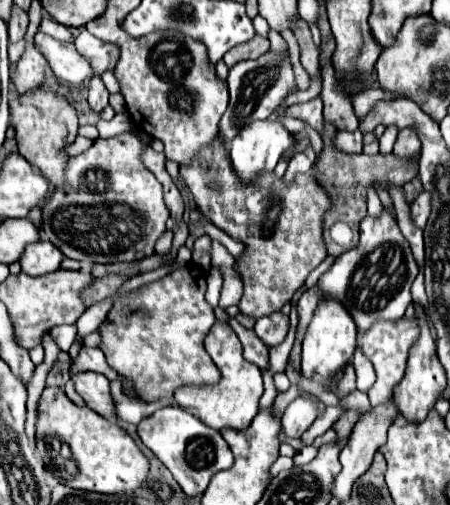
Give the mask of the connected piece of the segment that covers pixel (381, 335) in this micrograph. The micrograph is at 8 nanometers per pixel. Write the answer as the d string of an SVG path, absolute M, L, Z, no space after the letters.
M398 319L398 321L378 321L370 331L358 335L358 347L362 347L364 355L374 363L376 369L376 383L374 383L374 391L378 395L384 393L384 403L388 403L392 399L392 387L402 379L404 369L406 369L406 357L408 357L408 349L412 345L412 341L418 337L418 323L416 319L406 321L406 319Z

